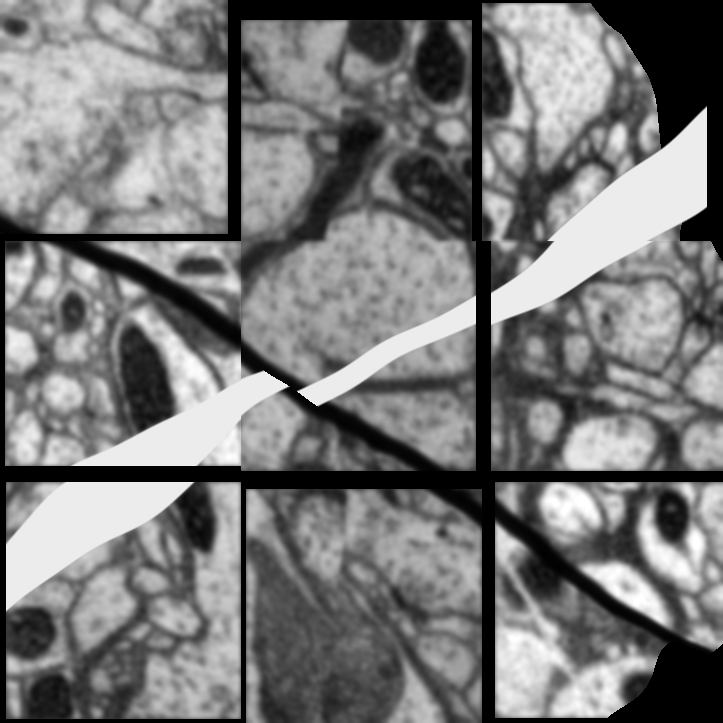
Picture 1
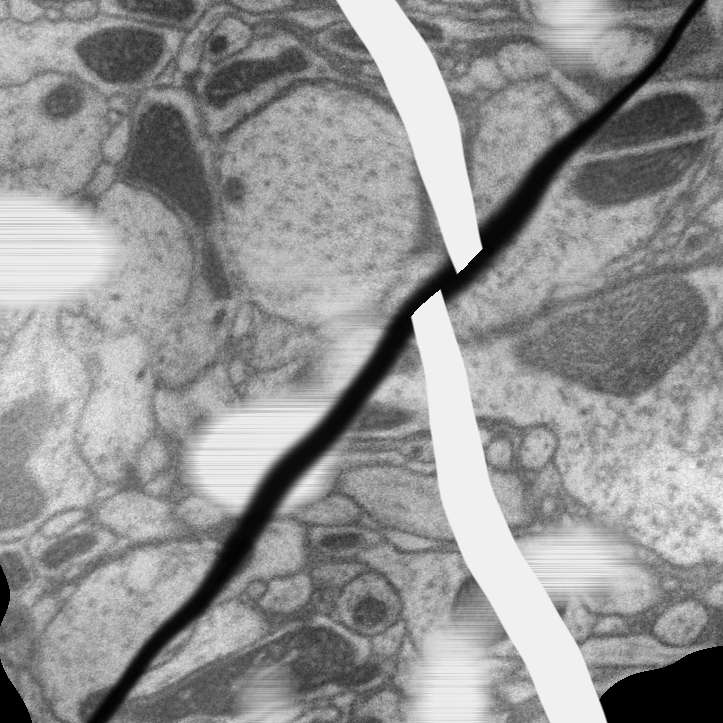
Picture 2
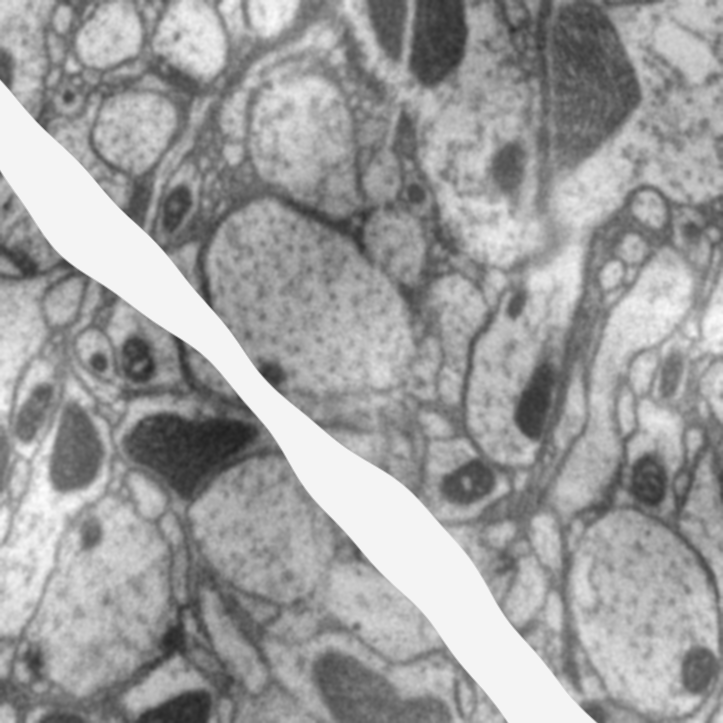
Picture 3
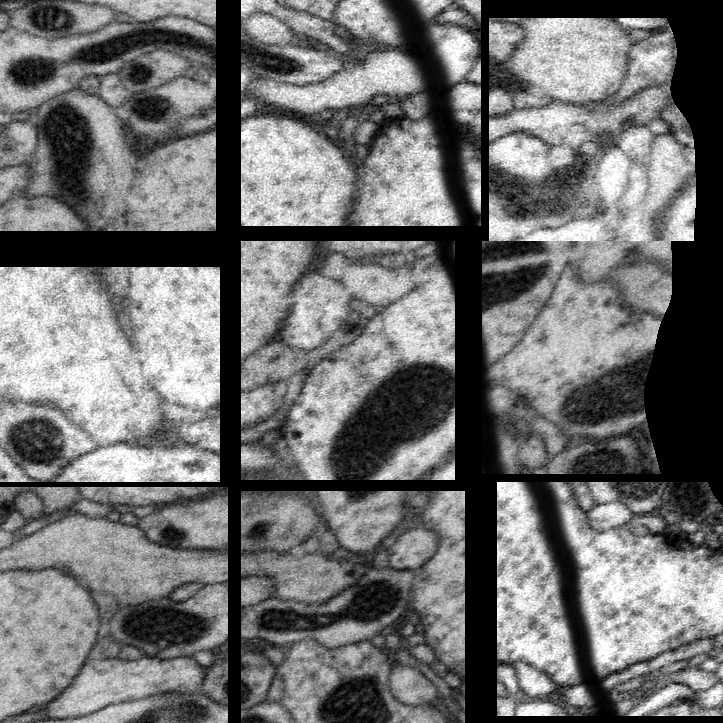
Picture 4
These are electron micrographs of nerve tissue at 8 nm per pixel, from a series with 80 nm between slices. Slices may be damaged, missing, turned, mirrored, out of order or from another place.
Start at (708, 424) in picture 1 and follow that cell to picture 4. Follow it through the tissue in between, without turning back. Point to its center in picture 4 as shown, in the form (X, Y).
(498, 38)

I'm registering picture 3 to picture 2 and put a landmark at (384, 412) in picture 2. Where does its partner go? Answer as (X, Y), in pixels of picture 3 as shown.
(561, 299)

